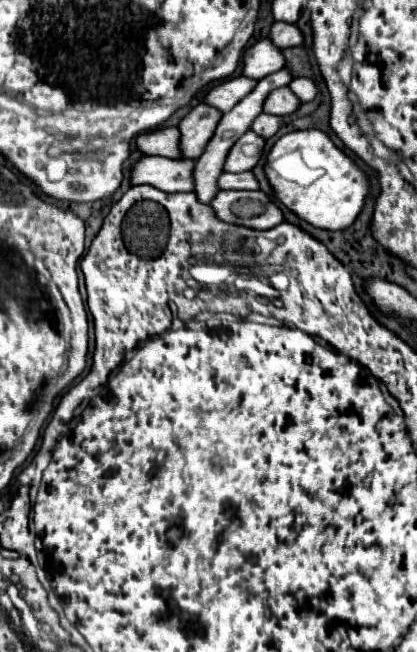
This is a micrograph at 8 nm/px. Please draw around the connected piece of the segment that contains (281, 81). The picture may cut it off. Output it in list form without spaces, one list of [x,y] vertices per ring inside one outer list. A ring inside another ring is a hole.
[[[282,68],[280,72],[274,72],[272,76],[268,76],[268,80],[272,82],[272,90],[276,90],[280,86],[288,86],[290,80],[292,80],[292,74],[286,68]]]

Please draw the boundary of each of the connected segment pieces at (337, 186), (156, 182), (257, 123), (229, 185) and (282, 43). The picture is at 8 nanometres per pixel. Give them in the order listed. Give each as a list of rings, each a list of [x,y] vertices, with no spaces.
[[[294,130],[276,140],[266,154],[264,174],[274,196],[300,220],[322,230],[344,230],[360,214],[368,182],[362,170],[320,130]]]
[[[142,156],[132,164],[130,184],[148,184],[162,192],[192,192],[194,160],[170,160],[162,156]]]
[[[258,114],[258,116],[256,116],[256,120],[252,122],[250,130],[252,130],[252,132],[256,132],[258,136],[262,136],[262,138],[270,138],[270,136],[274,136],[274,134],[276,134],[276,130],[280,128],[280,124],[282,124],[282,120],[280,120],[278,116]]]
[[[240,172],[240,174],[222,174],[220,190],[258,190],[258,182],[252,172]]]
[[[274,22],[272,28],[270,28],[268,38],[280,50],[294,48],[294,46],[302,46],[302,34],[300,34],[300,30],[294,24],[286,24],[286,22]]]

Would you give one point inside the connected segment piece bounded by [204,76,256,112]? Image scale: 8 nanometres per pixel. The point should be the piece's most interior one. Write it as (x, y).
(227, 94)

